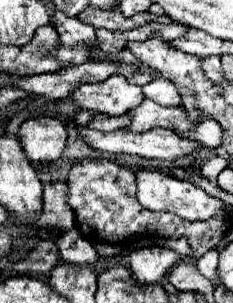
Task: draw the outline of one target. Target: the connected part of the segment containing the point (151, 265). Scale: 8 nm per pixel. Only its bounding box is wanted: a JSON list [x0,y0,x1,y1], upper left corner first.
[128,246,182,284]

